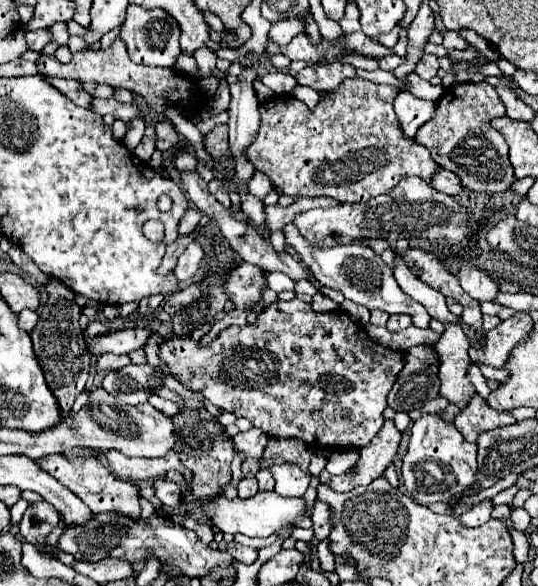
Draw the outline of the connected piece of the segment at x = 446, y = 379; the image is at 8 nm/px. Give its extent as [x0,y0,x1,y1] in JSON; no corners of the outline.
[437,325,477,407]

